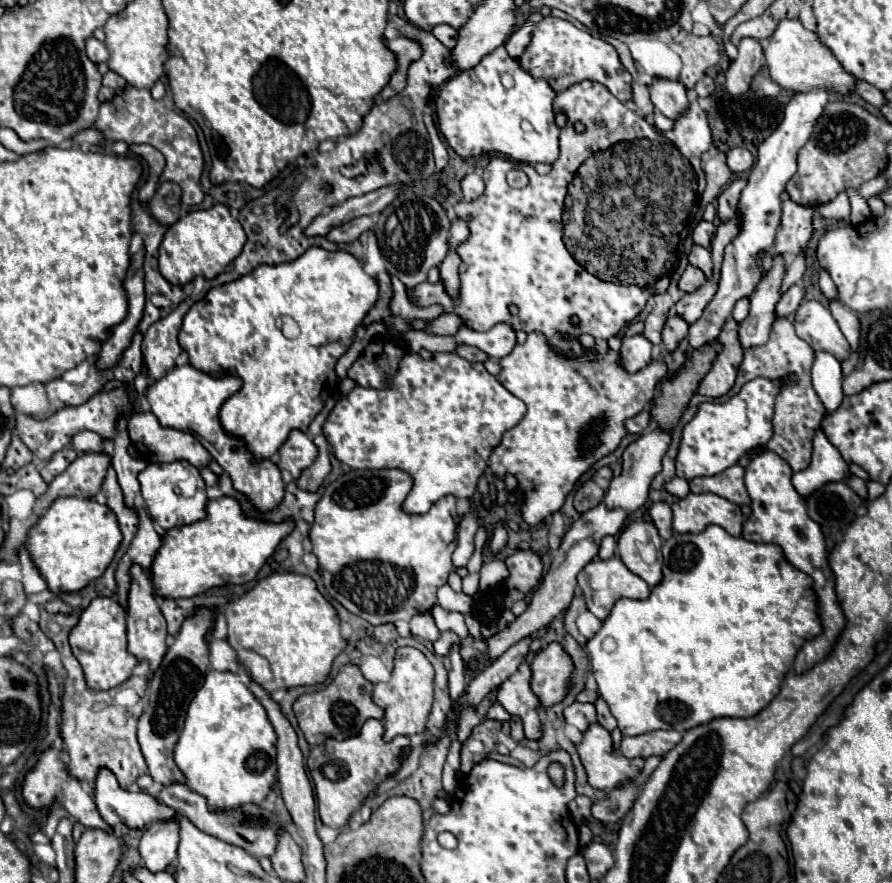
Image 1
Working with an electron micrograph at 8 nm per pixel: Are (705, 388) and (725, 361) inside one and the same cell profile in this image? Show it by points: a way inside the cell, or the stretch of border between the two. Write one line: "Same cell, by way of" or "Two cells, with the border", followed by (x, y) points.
Same cell, by way of (717, 374)

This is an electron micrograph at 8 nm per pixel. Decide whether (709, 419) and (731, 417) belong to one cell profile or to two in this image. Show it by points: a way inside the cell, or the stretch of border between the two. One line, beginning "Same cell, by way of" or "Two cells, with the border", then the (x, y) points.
Same cell, by way of (721, 419)

